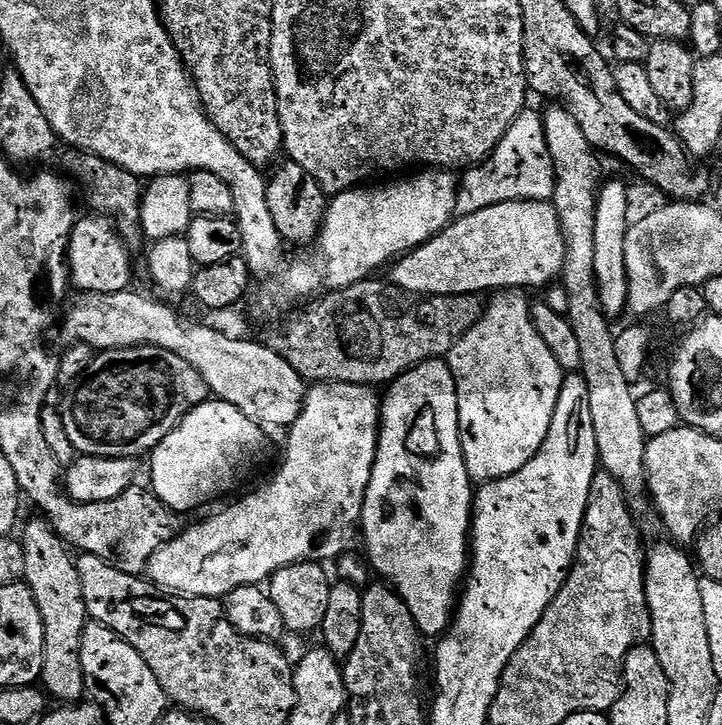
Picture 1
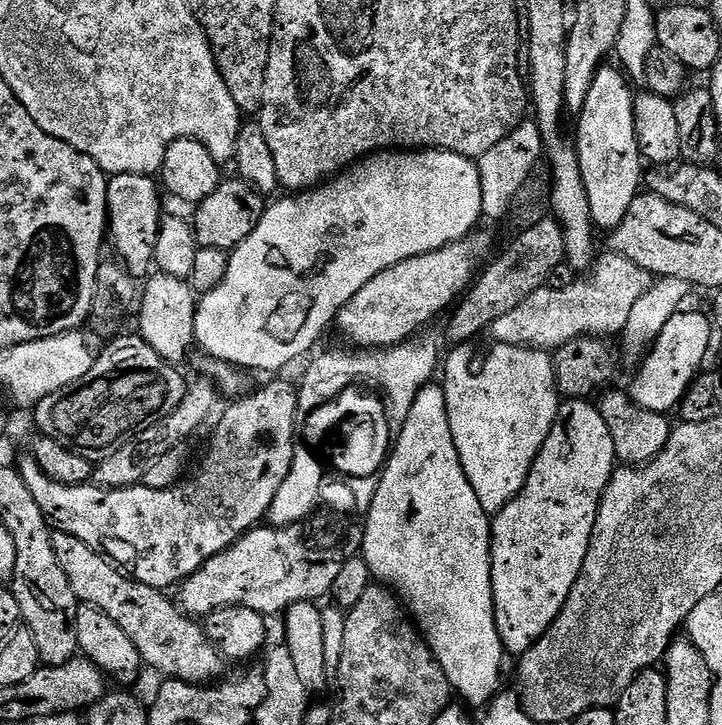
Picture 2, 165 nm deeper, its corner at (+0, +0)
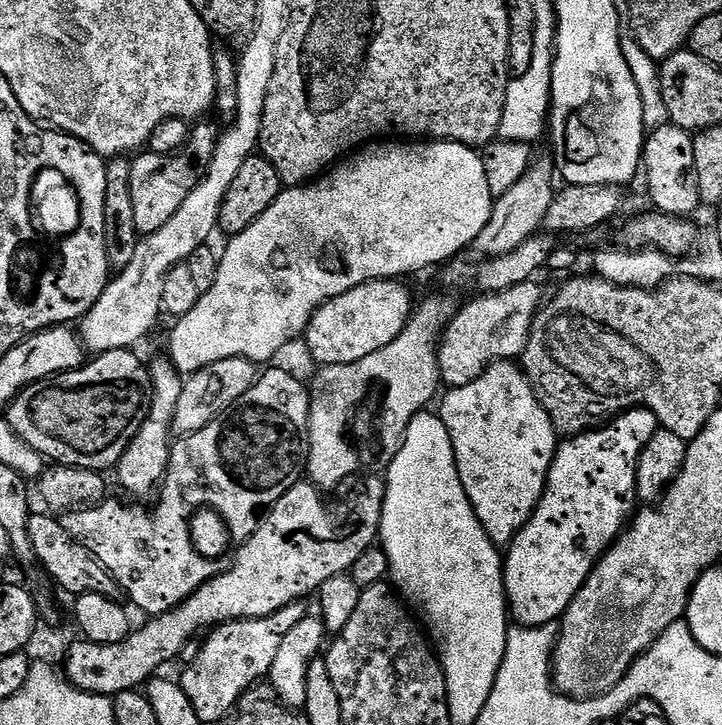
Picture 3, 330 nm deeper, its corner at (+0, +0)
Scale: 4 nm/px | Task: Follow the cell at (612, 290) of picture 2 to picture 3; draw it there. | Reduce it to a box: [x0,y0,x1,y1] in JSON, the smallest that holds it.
[436,282,542,388]

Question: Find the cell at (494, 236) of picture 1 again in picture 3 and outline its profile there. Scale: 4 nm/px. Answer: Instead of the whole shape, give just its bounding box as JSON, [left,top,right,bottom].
[303,279,414,366]

